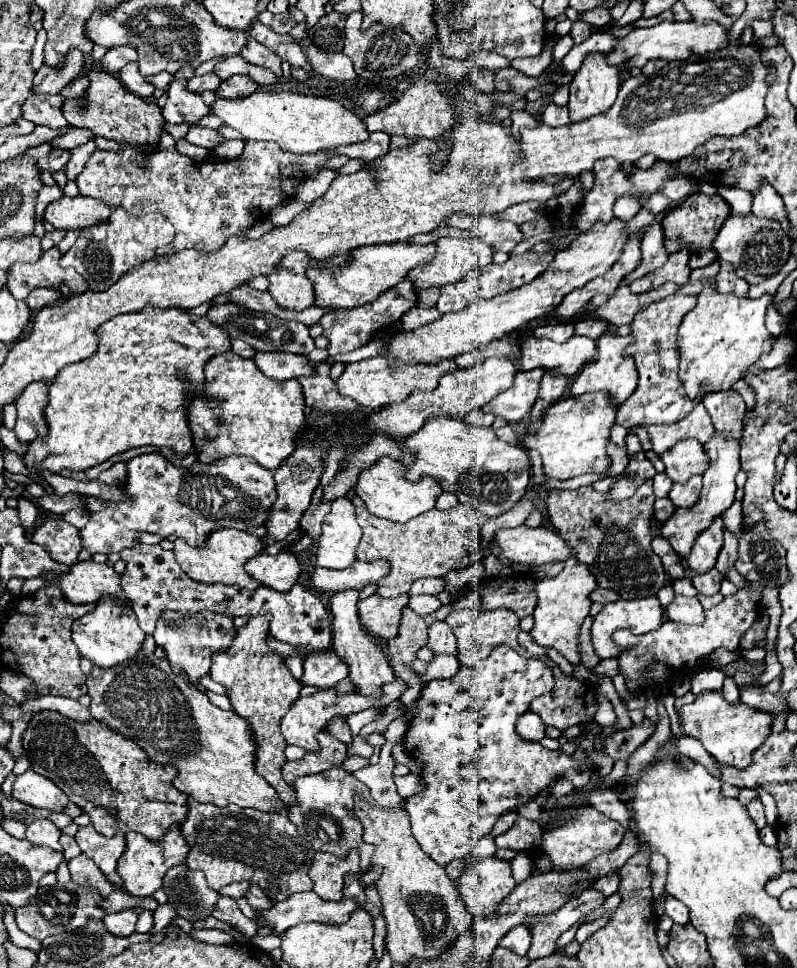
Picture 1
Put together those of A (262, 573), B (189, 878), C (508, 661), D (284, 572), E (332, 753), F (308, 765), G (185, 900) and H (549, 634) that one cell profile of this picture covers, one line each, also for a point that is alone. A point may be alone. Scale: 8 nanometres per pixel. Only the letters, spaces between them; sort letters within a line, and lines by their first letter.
A D
B G
C
E F
H

